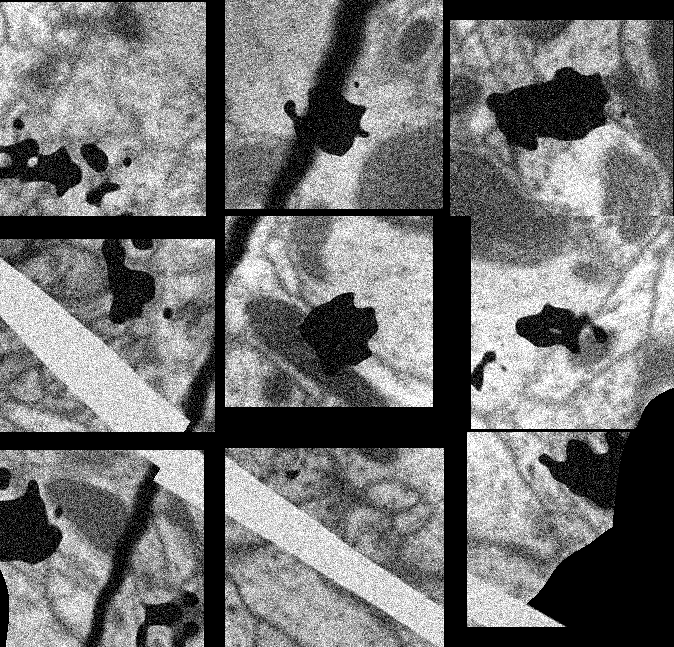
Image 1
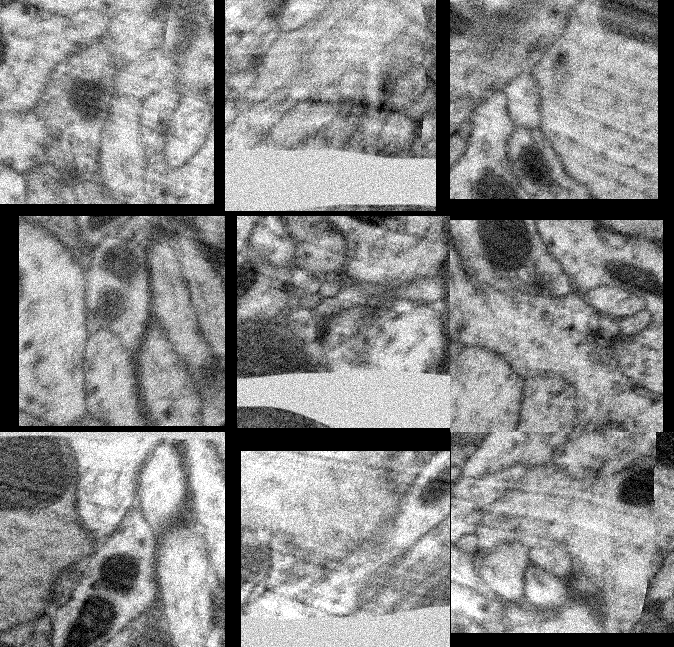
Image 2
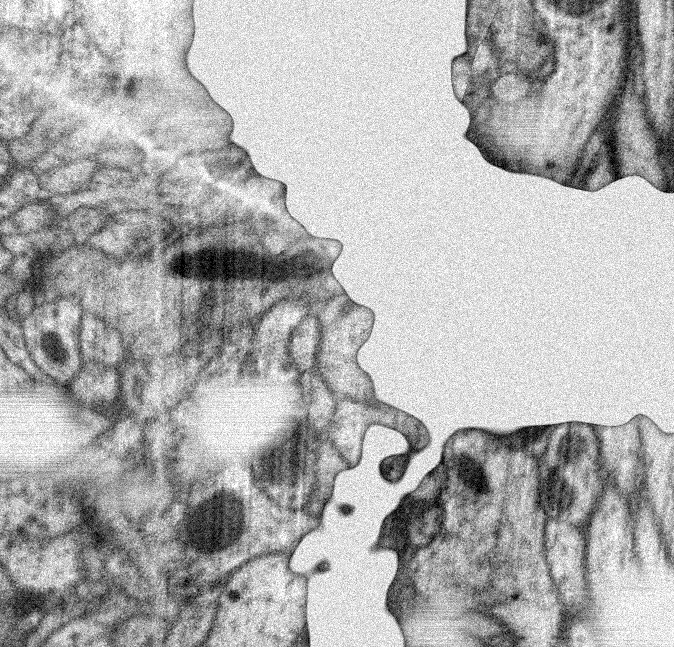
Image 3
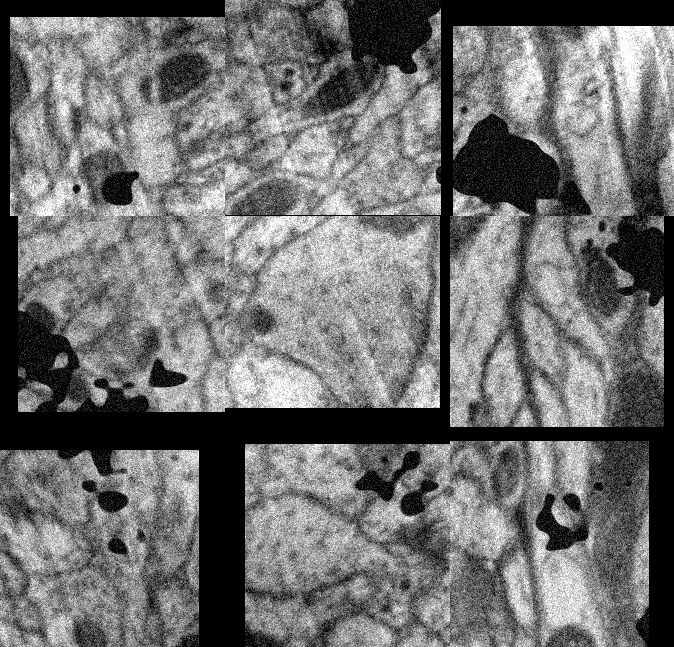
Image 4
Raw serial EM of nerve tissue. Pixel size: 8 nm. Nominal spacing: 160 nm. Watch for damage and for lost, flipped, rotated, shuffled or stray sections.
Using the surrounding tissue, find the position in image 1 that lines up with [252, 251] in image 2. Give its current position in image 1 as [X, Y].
[454, 82]

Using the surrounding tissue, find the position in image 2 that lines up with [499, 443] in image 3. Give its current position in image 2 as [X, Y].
[42, 258]

